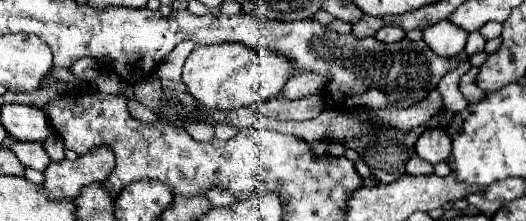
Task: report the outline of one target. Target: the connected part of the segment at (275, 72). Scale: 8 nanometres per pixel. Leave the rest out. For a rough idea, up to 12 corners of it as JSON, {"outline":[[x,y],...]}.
{"outline":[[245,44],[197,46],[181,78],[207,108],[277,98],[295,68]]}

